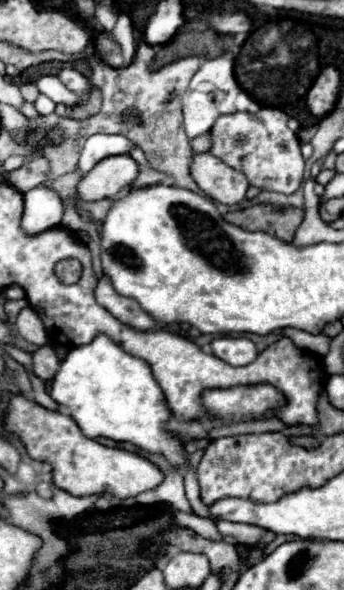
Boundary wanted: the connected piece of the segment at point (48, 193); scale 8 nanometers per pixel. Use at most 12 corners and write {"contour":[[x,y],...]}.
{"contour":[[48,186],[22,194],[22,230],[60,226],[64,206]]}

